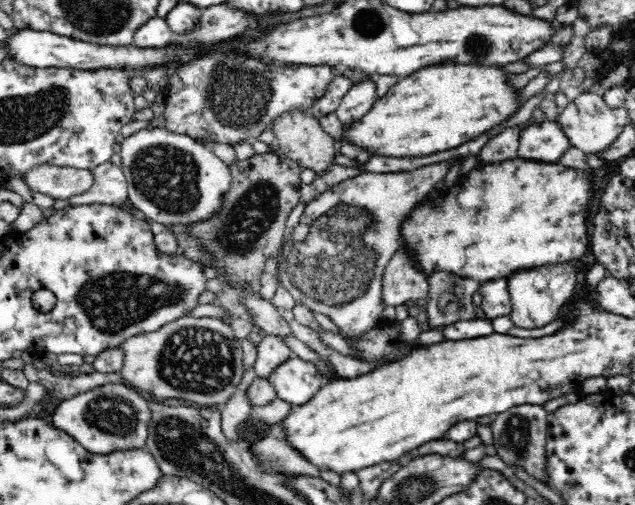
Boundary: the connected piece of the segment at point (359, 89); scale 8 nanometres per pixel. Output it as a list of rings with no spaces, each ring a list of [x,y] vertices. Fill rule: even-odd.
[[[374,80],[352,84],[347,94],[341,98],[341,104],[335,112],[343,126],[351,126],[351,122],[363,118],[363,114],[371,110],[377,99],[375,91]]]

